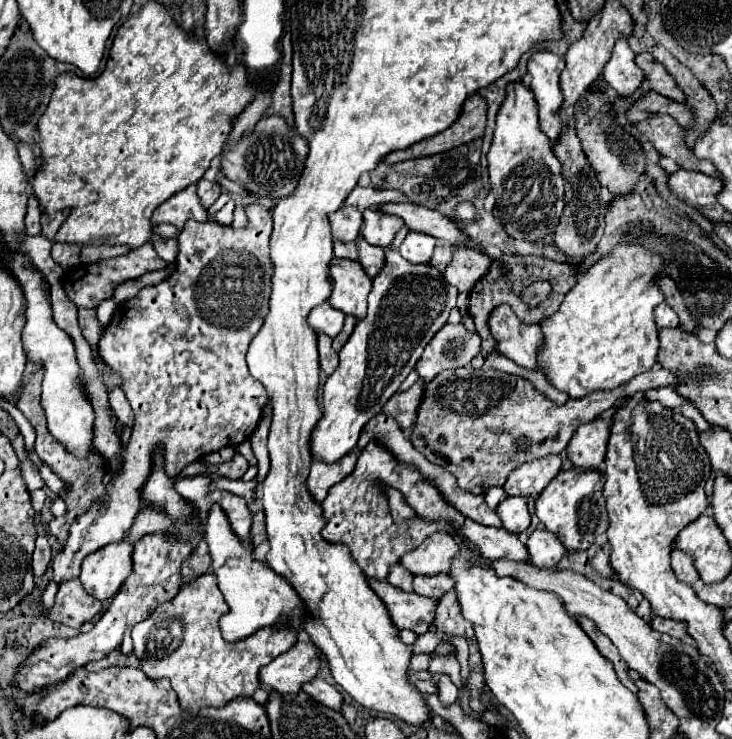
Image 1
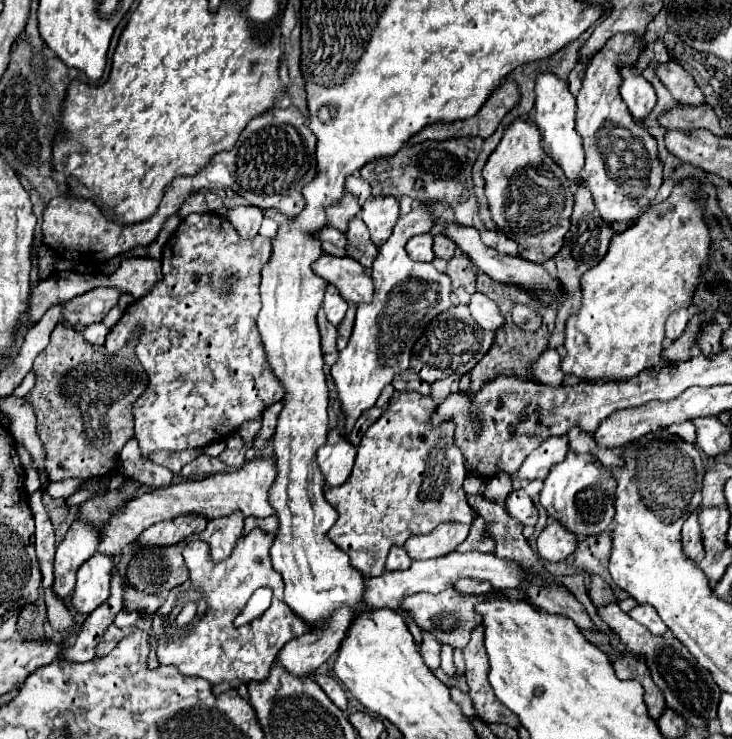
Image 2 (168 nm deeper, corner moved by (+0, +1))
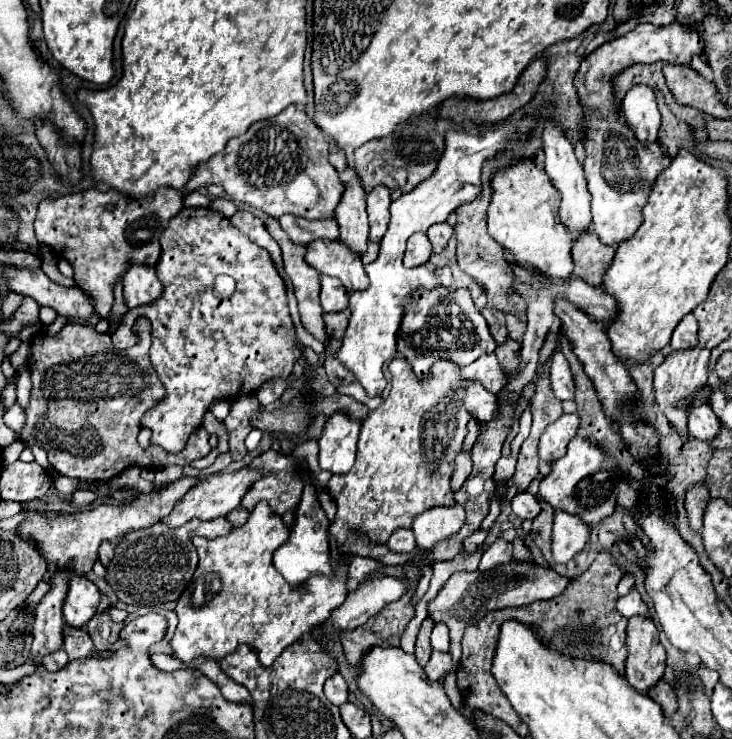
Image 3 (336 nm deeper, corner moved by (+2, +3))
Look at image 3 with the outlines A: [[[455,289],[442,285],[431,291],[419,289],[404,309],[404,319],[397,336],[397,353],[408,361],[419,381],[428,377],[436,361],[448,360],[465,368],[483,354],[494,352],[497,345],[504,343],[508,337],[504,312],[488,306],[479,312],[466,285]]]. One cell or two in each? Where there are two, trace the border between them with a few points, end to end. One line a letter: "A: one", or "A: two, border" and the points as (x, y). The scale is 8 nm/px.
A: two, border (481, 312), (491, 336), (497, 344)

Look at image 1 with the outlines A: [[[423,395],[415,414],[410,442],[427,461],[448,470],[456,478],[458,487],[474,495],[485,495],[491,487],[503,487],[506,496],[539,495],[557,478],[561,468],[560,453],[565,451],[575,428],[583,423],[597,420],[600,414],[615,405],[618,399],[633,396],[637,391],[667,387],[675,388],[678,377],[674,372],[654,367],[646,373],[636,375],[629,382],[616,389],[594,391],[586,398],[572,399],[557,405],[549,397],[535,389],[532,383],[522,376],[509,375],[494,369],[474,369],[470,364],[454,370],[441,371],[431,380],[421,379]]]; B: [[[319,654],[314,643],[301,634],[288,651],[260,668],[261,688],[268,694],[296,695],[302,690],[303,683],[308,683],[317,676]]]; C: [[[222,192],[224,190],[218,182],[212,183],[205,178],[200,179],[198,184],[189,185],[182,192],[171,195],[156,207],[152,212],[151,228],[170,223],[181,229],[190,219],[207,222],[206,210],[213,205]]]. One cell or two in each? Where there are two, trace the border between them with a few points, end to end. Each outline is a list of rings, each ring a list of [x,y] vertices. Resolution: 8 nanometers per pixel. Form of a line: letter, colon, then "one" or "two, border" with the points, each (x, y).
A: two, border (558, 455), (549, 454), (522, 463), (506, 476), (503, 486)
B: one
C: two, border (197, 184), (196, 194), (198, 201), (207, 209)

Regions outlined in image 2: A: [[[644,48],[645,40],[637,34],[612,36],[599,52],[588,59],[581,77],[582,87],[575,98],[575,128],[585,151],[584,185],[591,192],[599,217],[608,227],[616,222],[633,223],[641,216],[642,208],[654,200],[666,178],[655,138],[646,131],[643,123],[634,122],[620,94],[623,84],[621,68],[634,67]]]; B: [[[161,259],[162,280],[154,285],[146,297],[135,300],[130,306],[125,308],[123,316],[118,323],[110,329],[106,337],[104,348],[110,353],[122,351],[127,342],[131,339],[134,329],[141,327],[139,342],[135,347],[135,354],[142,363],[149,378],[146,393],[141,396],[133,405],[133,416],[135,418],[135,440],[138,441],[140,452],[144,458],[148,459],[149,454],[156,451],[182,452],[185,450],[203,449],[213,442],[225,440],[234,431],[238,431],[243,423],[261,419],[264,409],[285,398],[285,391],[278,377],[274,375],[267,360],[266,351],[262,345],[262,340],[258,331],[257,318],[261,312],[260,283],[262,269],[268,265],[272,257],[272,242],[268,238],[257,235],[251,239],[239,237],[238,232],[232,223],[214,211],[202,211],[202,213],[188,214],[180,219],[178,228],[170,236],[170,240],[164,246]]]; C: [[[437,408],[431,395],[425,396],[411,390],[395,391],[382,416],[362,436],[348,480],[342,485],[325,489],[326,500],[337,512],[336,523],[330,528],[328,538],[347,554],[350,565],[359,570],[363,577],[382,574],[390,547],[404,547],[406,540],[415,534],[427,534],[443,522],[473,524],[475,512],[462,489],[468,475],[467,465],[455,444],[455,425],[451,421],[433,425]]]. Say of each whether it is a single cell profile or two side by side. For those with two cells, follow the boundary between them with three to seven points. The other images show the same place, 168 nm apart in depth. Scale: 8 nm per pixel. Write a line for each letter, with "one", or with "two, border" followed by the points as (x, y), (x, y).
A: one
B: one
C: one

